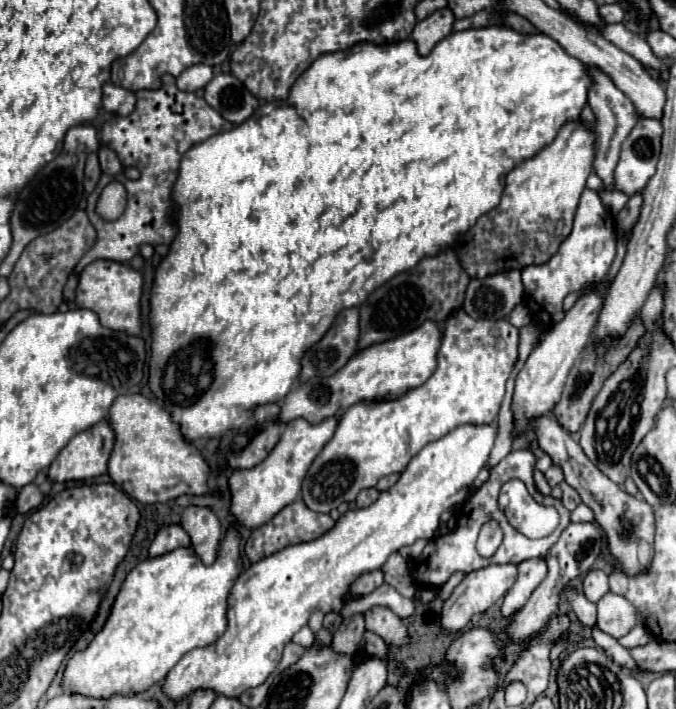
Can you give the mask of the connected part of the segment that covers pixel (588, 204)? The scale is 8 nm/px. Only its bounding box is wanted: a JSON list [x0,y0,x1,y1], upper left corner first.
[521,188,617,326]

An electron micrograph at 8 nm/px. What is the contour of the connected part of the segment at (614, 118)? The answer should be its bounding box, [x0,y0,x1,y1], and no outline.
[589,66,641,188]

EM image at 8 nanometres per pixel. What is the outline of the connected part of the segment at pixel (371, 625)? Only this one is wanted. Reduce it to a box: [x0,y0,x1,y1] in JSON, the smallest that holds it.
[365,606,411,648]

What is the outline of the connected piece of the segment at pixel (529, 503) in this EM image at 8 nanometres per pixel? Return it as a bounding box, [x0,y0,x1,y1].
[498,479,559,538]

